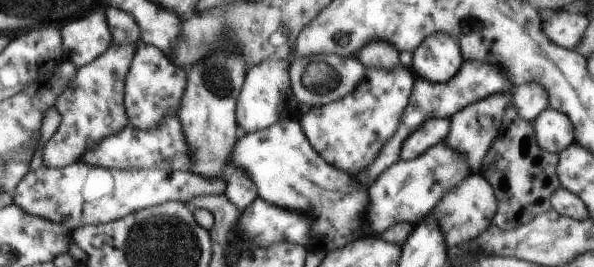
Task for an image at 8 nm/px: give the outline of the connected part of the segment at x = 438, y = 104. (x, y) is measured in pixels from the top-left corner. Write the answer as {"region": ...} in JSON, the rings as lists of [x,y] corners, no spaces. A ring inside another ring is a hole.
{"region":[[[464,60],[459,72],[447,82],[439,84],[415,78],[411,96],[409,97],[409,104],[405,107],[397,132],[387,141],[387,144],[383,145],[381,152],[377,155],[377,160],[360,173],[359,180],[363,182],[363,185],[369,186],[367,184],[369,178],[373,182],[385,168],[389,168],[389,166],[399,160],[403,140],[415,129],[418,129],[427,119],[450,118],[462,108],[484,99],[486,96],[513,90],[512,82],[506,78],[505,73],[502,73],[498,67],[493,68],[493,66],[483,64],[483,62],[475,62],[475,60],[473,62],[465,62]]]}

